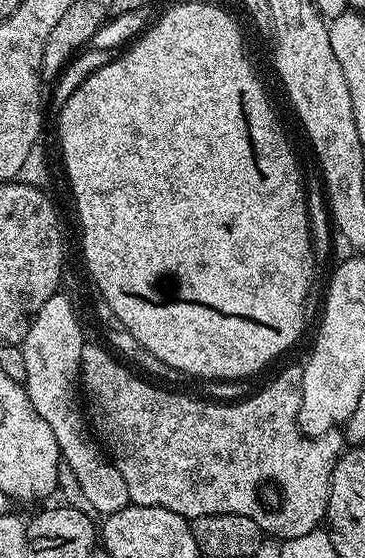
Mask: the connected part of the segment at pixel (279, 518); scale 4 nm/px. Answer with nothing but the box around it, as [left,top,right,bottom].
[80,341,344,541]

